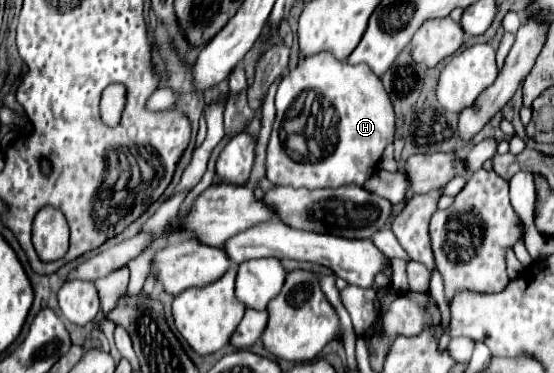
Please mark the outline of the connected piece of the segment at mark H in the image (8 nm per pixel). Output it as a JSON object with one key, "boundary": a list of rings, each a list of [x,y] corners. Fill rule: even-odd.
{"boundary":[[[329,51],[301,59],[297,67],[283,77],[275,95],[277,117],[267,145],[267,179],[273,185],[291,185],[307,189],[341,187],[347,183],[363,185],[375,171],[385,147],[393,143],[395,111],[381,79],[367,65],[349,65],[335,59]]]}

